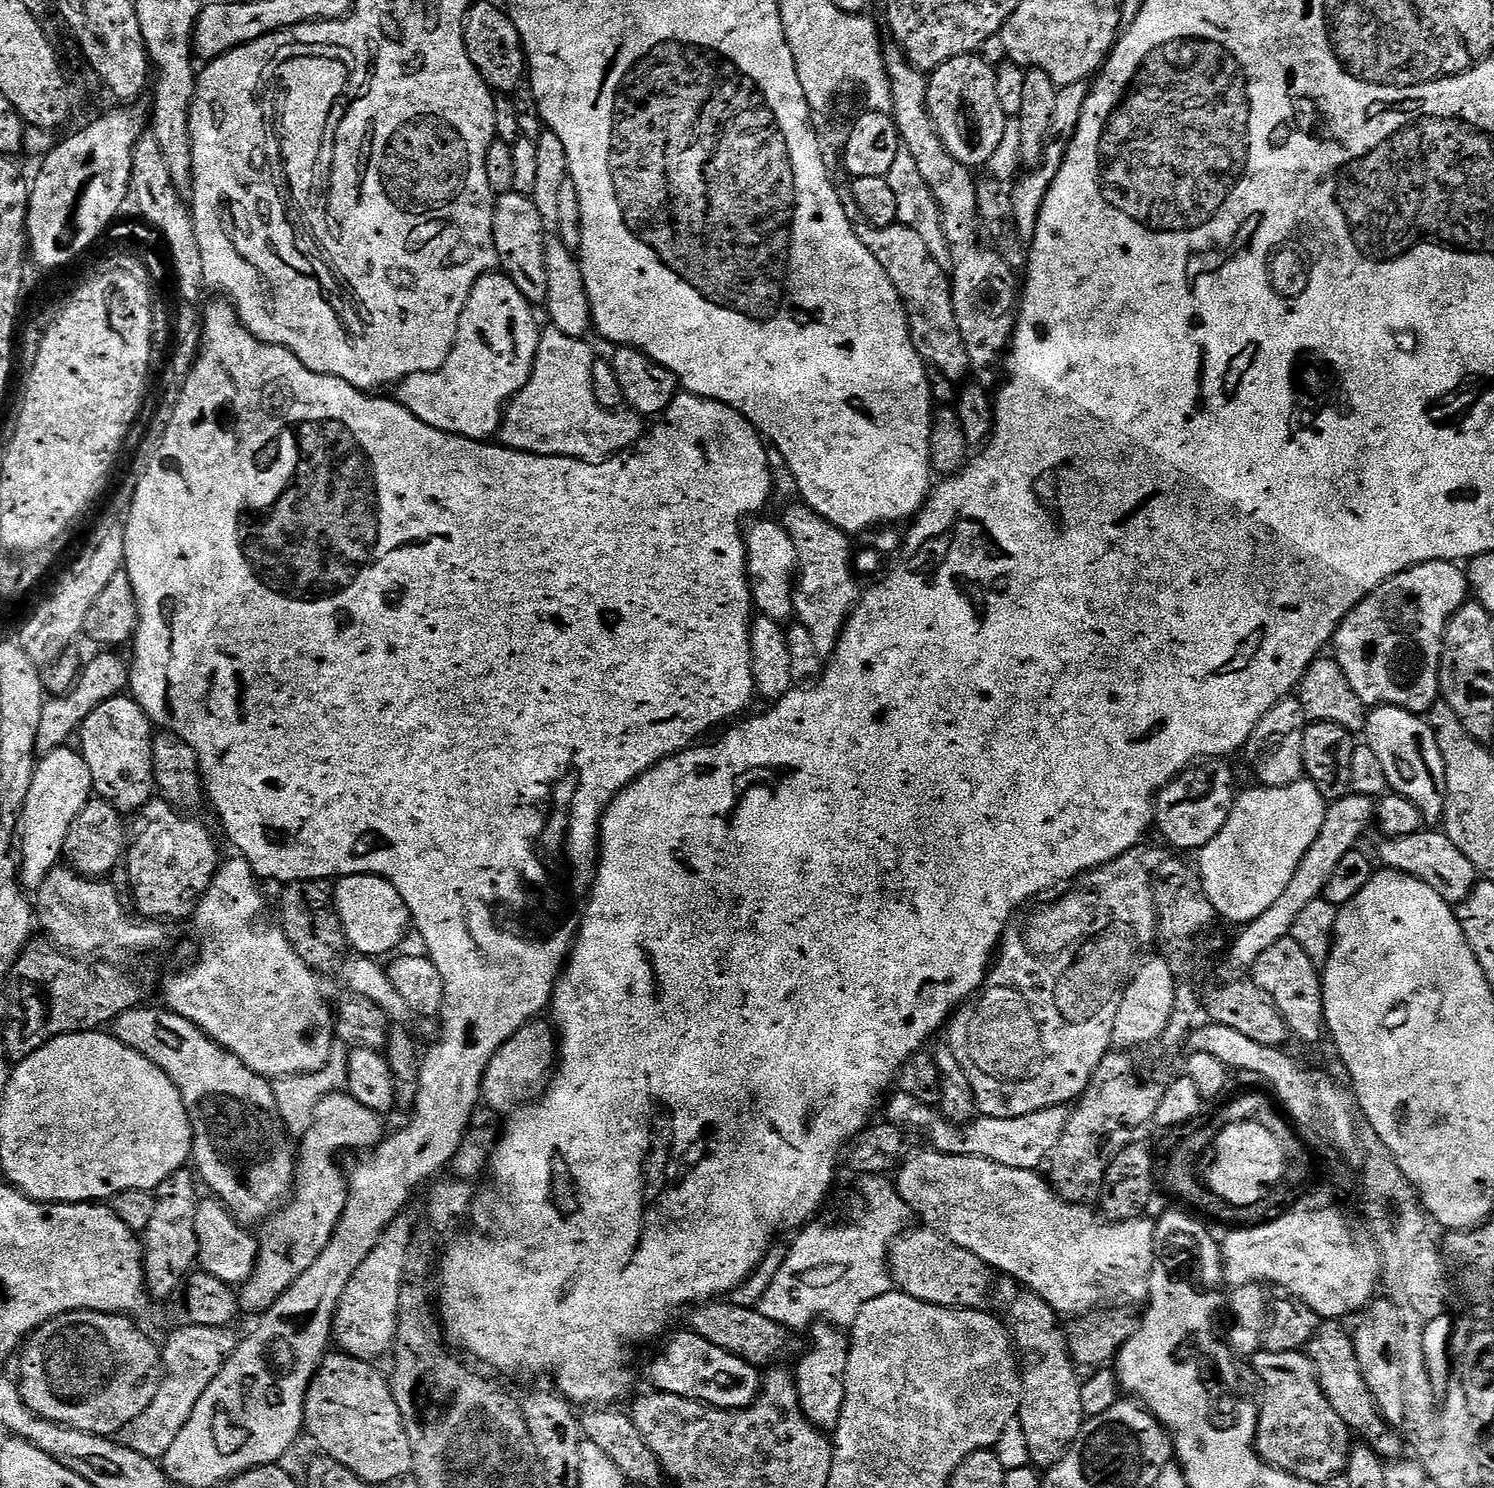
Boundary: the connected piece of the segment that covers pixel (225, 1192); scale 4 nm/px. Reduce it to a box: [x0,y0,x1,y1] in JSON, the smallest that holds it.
[110,1006,298,1226]

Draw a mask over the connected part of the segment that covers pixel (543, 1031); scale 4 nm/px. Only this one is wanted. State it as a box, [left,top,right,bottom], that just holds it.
[482,1022,558,1113]

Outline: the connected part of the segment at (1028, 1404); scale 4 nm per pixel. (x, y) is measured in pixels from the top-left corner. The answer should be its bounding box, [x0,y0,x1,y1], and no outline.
[1002,1290,1086,1470]

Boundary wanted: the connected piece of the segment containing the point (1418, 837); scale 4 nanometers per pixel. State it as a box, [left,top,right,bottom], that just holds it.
[1380,830,1478,906]

